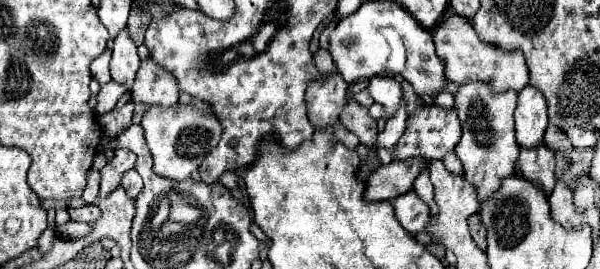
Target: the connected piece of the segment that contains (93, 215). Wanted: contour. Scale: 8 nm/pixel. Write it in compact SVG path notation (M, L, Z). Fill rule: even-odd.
M87 204L83 208L69 208L69 214L71 214L71 220L77 220L77 222L95 222L101 216L101 210L95 204Z

